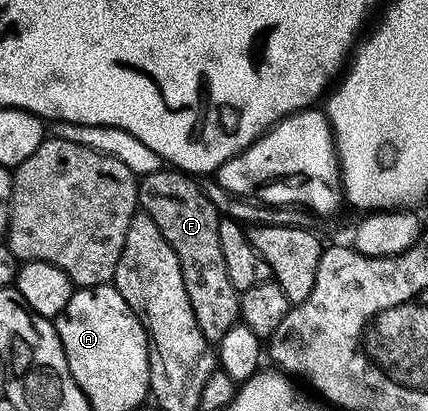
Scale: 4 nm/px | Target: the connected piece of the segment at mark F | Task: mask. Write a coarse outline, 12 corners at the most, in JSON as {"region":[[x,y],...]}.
{"region":[[193,175],[139,179],[206,341],[239,323],[220,213]]}

